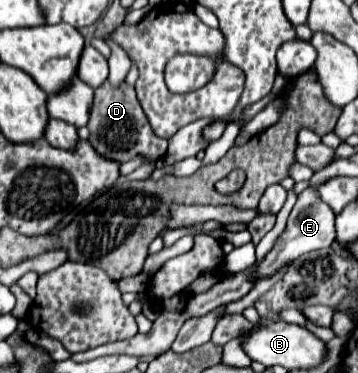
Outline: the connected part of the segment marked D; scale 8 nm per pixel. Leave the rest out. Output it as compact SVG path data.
M105 81L101 87L95 89L87 129L89 129L89 143L93 145L93 149L101 157L117 163L127 163L137 155L145 157L147 161L157 161L167 151L167 139L157 139L157 135L153 135L149 119L145 117L141 103L135 97L135 89L125 81L119 87L113 87L109 81Z

